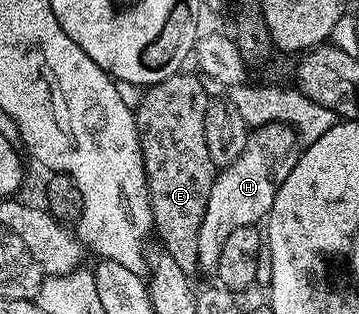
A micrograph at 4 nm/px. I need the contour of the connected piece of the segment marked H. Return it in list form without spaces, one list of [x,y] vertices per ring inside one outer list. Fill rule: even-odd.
[[[286,123],[256,127],[250,132],[241,155],[216,174],[209,205],[205,205],[205,221],[201,221],[201,233],[197,237],[197,257],[202,270],[209,273],[216,270],[221,249],[233,229],[262,224],[270,215],[273,201],[277,201],[277,189],[285,185],[285,177],[289,177],[293,165],[297,165],[300,147],[299,136]]]

